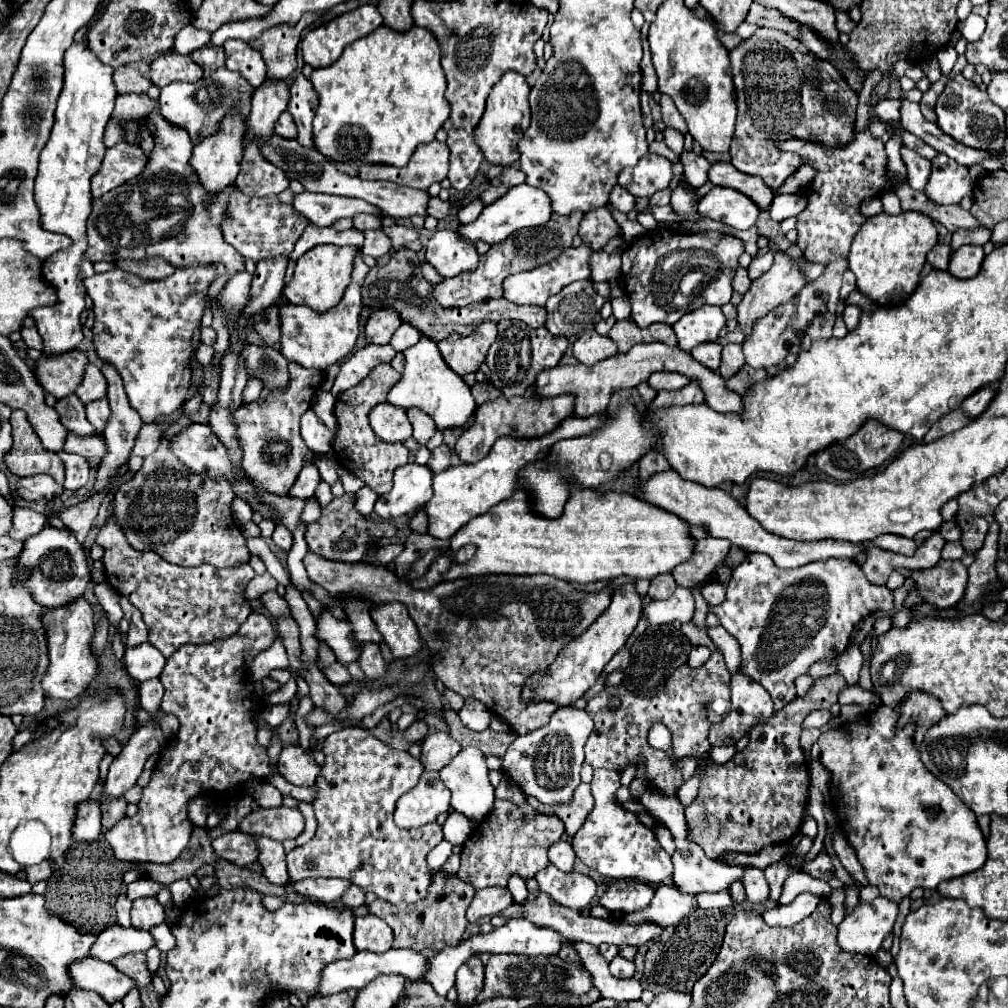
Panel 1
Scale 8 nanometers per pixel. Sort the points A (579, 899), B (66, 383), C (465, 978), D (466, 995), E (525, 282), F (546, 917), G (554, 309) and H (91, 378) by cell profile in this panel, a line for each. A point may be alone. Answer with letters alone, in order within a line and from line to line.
A
B
C D
E
F
G
H

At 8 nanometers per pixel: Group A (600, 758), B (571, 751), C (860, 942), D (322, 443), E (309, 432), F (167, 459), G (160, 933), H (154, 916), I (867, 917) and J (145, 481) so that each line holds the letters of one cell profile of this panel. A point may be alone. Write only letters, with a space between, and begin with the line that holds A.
A
B
C I
D E
F J
G
H

